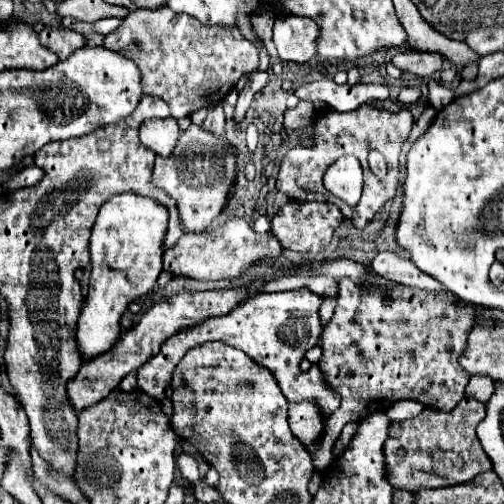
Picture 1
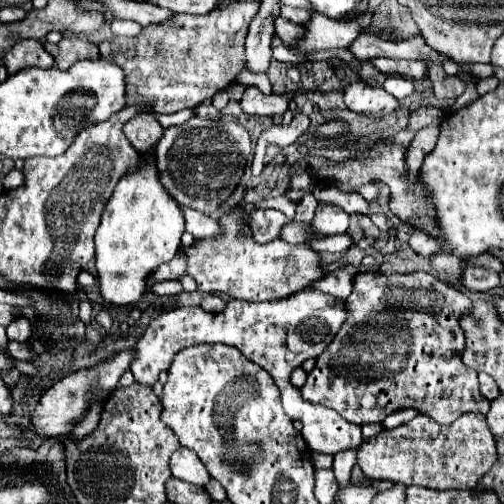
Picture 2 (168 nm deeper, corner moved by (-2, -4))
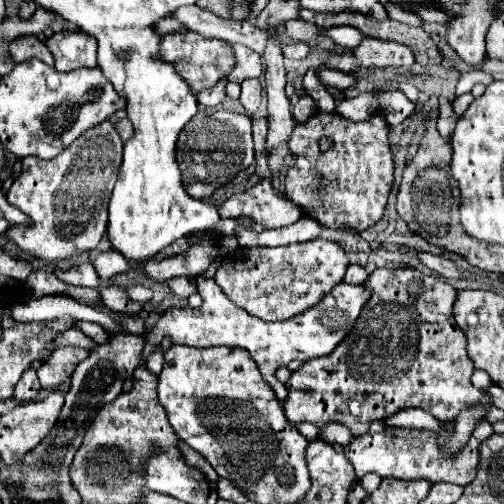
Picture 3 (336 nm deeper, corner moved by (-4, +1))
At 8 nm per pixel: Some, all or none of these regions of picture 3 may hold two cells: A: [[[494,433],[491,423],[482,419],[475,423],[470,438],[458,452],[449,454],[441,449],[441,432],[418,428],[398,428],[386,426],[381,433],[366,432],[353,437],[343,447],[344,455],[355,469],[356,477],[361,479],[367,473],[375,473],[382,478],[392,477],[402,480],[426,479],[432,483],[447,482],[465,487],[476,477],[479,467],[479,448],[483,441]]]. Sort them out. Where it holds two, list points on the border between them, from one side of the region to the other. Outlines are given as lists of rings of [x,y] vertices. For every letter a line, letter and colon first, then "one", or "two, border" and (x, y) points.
A: one

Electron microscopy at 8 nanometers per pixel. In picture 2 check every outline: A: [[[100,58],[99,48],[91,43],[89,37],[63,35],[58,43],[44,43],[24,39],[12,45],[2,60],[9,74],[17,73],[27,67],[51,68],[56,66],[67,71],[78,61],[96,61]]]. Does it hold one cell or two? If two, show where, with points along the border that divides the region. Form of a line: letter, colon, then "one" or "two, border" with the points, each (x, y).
A: two, border (43, 43), (44, 49), (53, 58), (55, 65)

